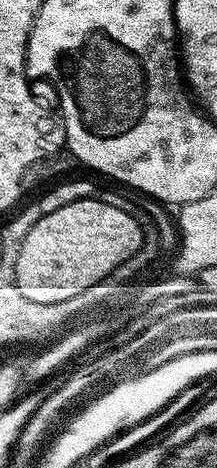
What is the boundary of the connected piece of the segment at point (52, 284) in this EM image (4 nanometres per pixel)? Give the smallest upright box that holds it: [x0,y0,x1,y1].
[19,197,146,299]

